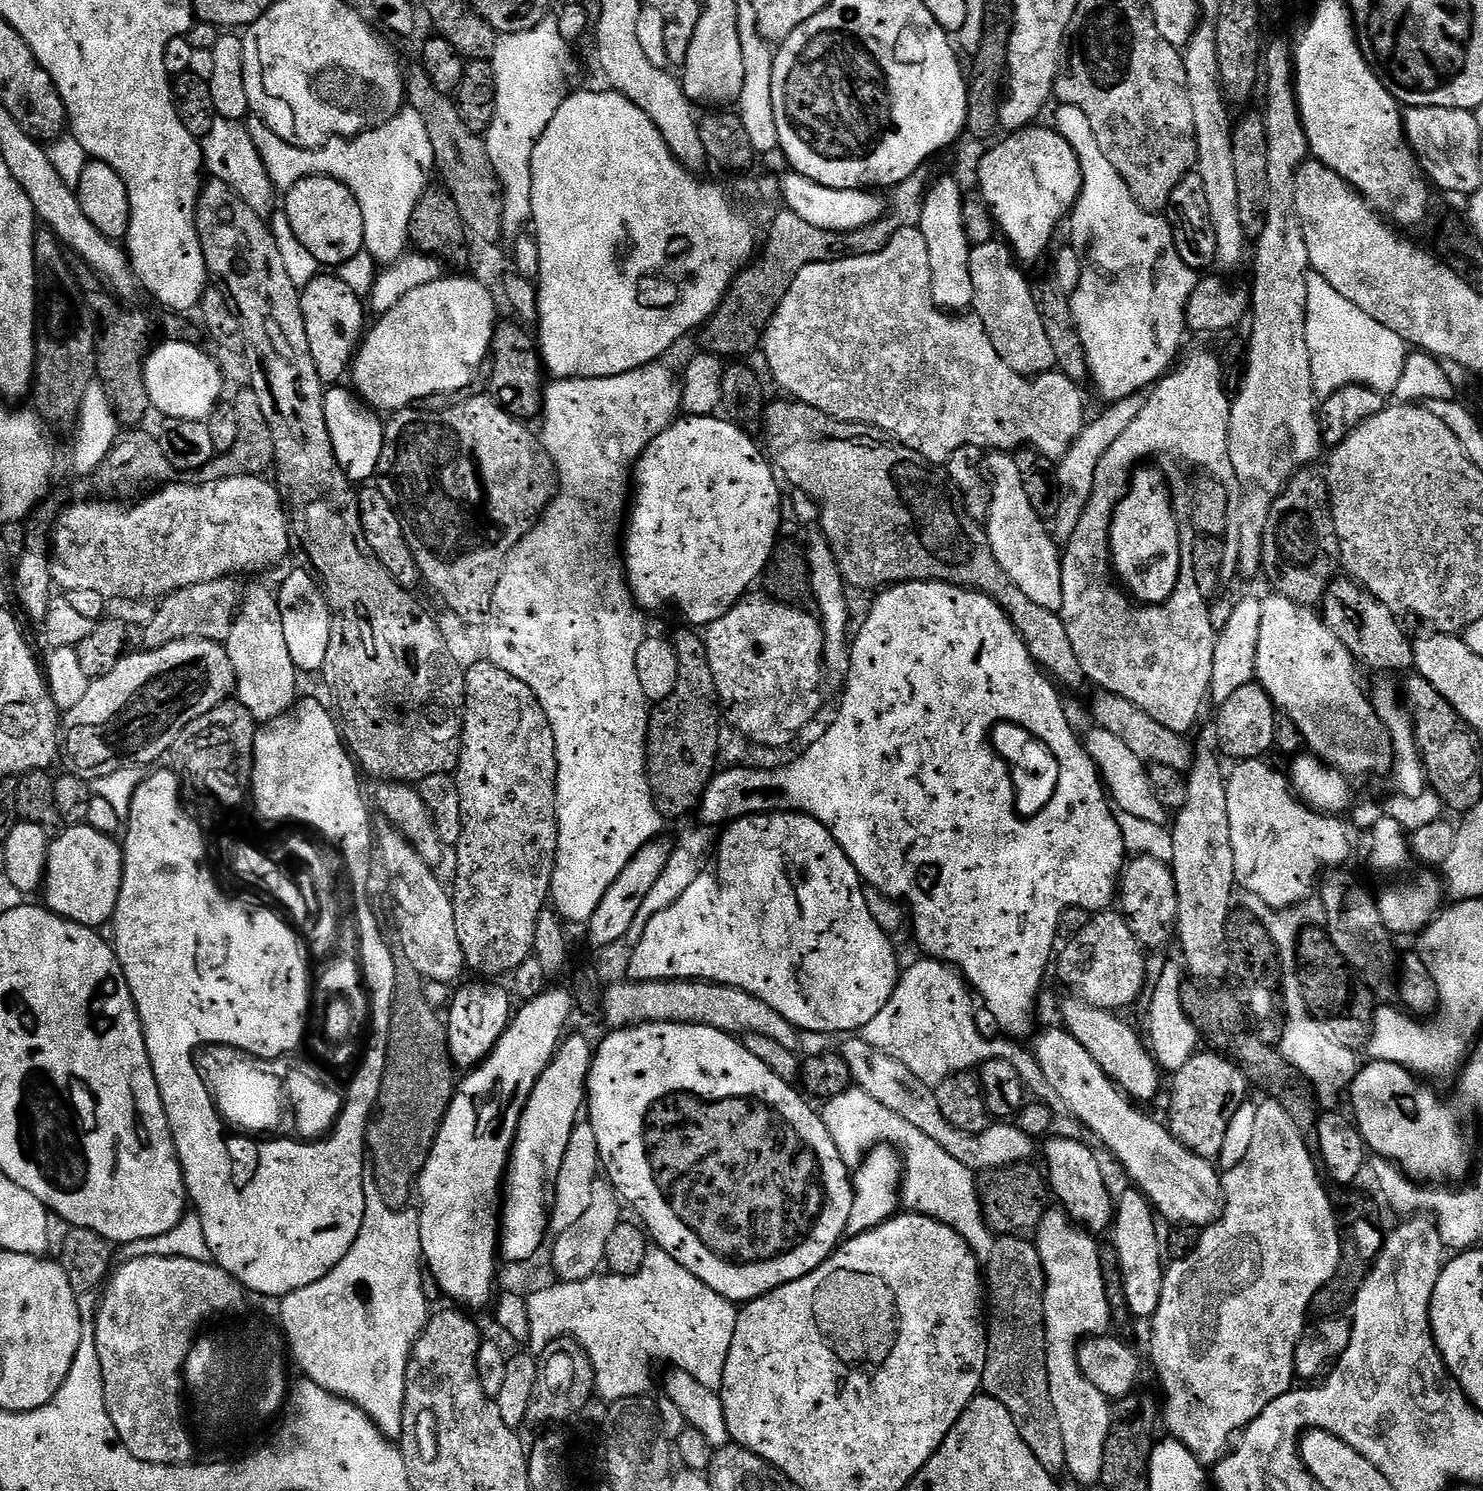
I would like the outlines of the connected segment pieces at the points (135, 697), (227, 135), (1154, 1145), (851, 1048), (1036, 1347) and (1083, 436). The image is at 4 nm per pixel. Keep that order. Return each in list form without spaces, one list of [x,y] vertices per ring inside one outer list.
[[[176,640],[173,643],[167,644],[162,648],[155,648],[153,650],[139,650],[140,652],[133,651],[131,654],[125,655],[124,659],[118,662],[118,666],[114,666],[114,670],[110,672],[110,674],[106,674],[102,678],[98,680],[93,680],[88,685],[88,689],[86,690],[86,698],[82,698],[82,702],[78,702],[78,706],[74,706],[74,710],[70,710],[62,720],[62,764],[64,760],[64,764],[69,773],[73,776],[77,776],[78,778],[82,778],[83,780],[87,780],[89,782],[94,781],[98,778],[104,778],[107,775],[115,774],[118,771],[122,770],[145,770],[144,768],[151,769],[153,766],[151,764],[156,764],[160,759],[163,758],[164,755],[171,753],[173,749],[175,749],[176,743],[180,741],[180,736],[186,730],[186,726],[190,726],[190,722],[194,722],[195,720],[200,720],[206,714],[210,714],[210,710],[214,710],[215,708],[219,708],[221,704],[225,703],[235,693],[236,691],[236,671],[234,670],[234,662],[230,662],[230,658],[228,657],[227,647],[223,643],[215,642],[213,640]]]
[[[221,120],[214,122],[210,134],[202,138],[205,169],[215,179],[226,182],[254,210],[254,214],[265,218],[271,217],[278,208],[278,190],[273,186],[270,174],[262,162],[262,154],[258,154],[258,146],[254,146],[254,138],[250,138],[247,123],[239,120]]]
[[[1057,1026],[1038,1036],[1035,1037],[1034,1055],[1038,1066],[1042,1066],[1042,1074],[1046,1074],[1046,1082],[1058,1090],[1065,1109],[1069,1113],[1072,1111],[1116,1155],[1117,1162],[1128,1171],[1128,1176],[1132,1179],[1129,1181],[1143,1192],[1153,1209],[1163,1219],[1165,1216],[1172,1226],[1191,1226],[1203,1230],[1215,1224],[1224,1215],[1224,1186],[1217,1165],[1213,1161],[1198,1158],[1198,1154],[1182,1146],[1182,1142],[1175,1140],[1161,1121],[1159,1124],[1146,1113],[1139,1112],[1136,1109],[1139,1107],[1120,1091],[1116,1081],[1105,1074],[1102,1066],[1094,1062],[1094,1058],[1090,1058],[1090,1050],[1086,1050],[1086,1046],[1082,1046],[1082,1042],[1078,1042],[1078,1038],[1074,1038],[1063,1027]]]
[[[848,1038],[845,1040],[848,1041],[840,1049],[840,1055],[850,1067],[853,1085],[861,1088],[866,1094],[870,1094],[870,1098],[882,1102],[882,1106],[894,1110],[898,1118],[906,1118],[906,1122],[922,1130],[926,1138],[934,1138],[934,1142],[942,1146],[946,1154],[950,1154],[950,1158],[962,1162],[962,1166],[966,1166],[971,1172],[988,1174],[993,1170],[1023,1165],[1031,1161],[1028,1159],[1032,1156],[1033,1137],[1027,1136],[1021,1128],[1016,1127],[1015,1123],[996,1122],[984,1132],[978,1133],[958,1130],[942,1114],[942,1106],[938,1106],[938,1098],[933,1085],[914,1078],[914,1074],[910,1074],[910,1070],[906,1070],[902,1062],[890,1058],[890,1054],[882,1054],[882,1050],[870,1046],[864,1039]]]
[[[1002,1236],[997,1239],[994,1254],[986,1261],[986,1327],[988,1329],[988,1353],[984,1371],[983,1395],[994,1398],[1010,1410],[1022,1442],[1030,1446],[1034,1458],[1042,1462],[1047,1472],[1063,1473],[1066,1469],[1066,1446],[1062,1442],[1062,1425],[1054,1414],[1054,1402],[1050,1402],[1050,1378],[1046,1366],[1046,1322],[1044,1321],[1044,1294],[1047,1290],[1046,1274],[1042,1258],[1031,1239],[1019,1236]]]
[[[1142,394],[1131,396],[1130,399],[1118,400],[1108,407],[1096,420],[1092,419],[1080,432],[1079,438],[1069,445],[1067,454],[1059,464],[1056,484],[1059,488],[1060,502],[1056,518],[1052,522],[1053,537],[1066,546],[1077,532],[1082,514],[1089,507],[1097,480],[1097,470],[1102,458],[1114,444],[1130,428],[1131,423],[1142,414],[1147,404],[1147,397]]]

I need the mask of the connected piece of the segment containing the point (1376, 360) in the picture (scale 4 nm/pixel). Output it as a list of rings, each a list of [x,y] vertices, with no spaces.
[[[1311,277],[1308,290],[1307,342],[1317,397],[1325,400],[1348,386],[1364,386],[1383,396],[1395,393],[1408,357],[1405,341],[1343,298],[1325,279]]]

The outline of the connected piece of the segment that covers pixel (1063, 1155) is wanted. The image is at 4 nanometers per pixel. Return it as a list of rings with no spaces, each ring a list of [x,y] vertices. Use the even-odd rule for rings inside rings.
[[[1060,1136],[1057,1140],[1049,1139],[1044,1148],[1044,1156],[1048,1159],[1046,1179],[1050,1192],[1056,1196],[1065,1212],[1075,1223],[1089,1233],[1104,1232],[1114,1224],[1114,1196],[1108,1193],[1108,1184],[1104,1181],[1104,1172],[1100,1169],[1100,1160],[1080,1140],[1067,1140]]]

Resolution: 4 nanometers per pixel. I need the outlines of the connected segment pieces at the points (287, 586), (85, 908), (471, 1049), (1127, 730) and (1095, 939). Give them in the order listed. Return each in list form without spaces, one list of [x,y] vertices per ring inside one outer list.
[[[304,572],[290,573],[278,591],[282,630],[286,630],[286,650],[290,650],[290,658],[297,669],[301,673],[319,673],[326,662],[326,650],[330,650],[332,611],[315,575]]]
[[[87,822],[65,827],[60,834],[57,840],[55,837],[48,845],[47,875],[42,887],[43,903],[62,918],[87,928],[103,929],[103,924],[115,917],[120,897],[124,877],[121,845],[111,835],[100,833]]]
[[[461,983],[455,989],[446,1012],[448,1052],[452,1055],[452,1063],[457,1069],[472,1070],[483,1064],[485,1058],[492,1053],[494,1046],[502,1038],[502,1034],[508,1029],[508,1024],[514,1015],[513,997],[507,987],[504,989],[500,985],[503,983],[476,983],[480,984]]]
[[[1103,690],[1095,693],[1097,696],[1092,700],[1092,716],[1095,727],[1102,730],[1110,730],[1117,738],[1126,745],[1145,764],[1151,766],[1168,766],[1170,770],[1178,770],[1187,773],[1194,763],[1194,747],[1181,733],[1174,730],[1166,730],[1162,722],[1154,722],[1146,710],[1138,710],[1134,702],[1126,702],[1126,698],[1118,698],[1118,694]]]
[[[1108,911],[1093,915],[1088,925],[1071,937],[1065,948],[1063,945],[1059,949],[1054,972],[1060,975],[1061,982],[1075,999],[1094,1008],[1120,1010],[1116,1008],[1128,1008],[1143,992],[1145,995],[1148,961],[1145,949],[1136,941],[1127,920],[1123,915],[1116,913],[1115,916]]]

